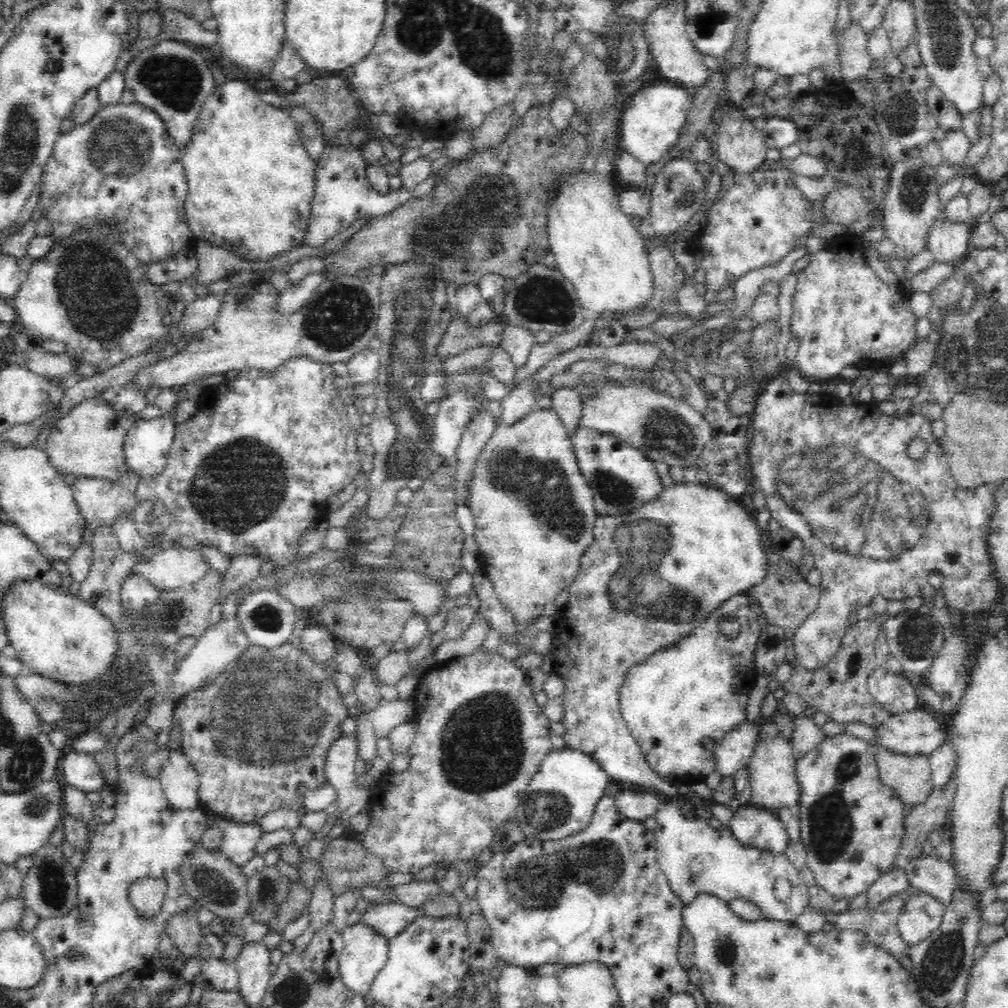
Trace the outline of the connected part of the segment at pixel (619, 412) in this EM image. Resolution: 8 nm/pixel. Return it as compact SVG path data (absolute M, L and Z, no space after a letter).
M642 381L631 387L606 384L594 398L583 402L581 409L578 425L621 436L639 447L652 462L659 461L669 467L685 470L694 465L710 438L709 422L704 415L684 400L666 395L662 388L648 390Z

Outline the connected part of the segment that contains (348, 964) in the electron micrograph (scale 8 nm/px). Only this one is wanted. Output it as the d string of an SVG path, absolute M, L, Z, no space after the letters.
M356 925L348 926L352 936L340 953L337 968L341 982L353 992L366 995L387 958L387 939Z

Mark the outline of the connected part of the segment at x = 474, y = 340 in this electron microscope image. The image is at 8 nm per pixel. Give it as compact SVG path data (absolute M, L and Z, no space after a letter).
M453 318L448 322L440 342L436 344L436 354L442 359L457 355L467 348L484 346L486 342L499 342L502 321L498 318L491 320L483 327L475 327L460 318Z

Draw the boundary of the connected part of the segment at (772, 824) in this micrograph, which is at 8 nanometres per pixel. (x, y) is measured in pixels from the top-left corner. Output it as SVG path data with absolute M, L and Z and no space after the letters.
M757 805L738 807L726 827L742 846L760 851L783 852L789 838L782 821Z

